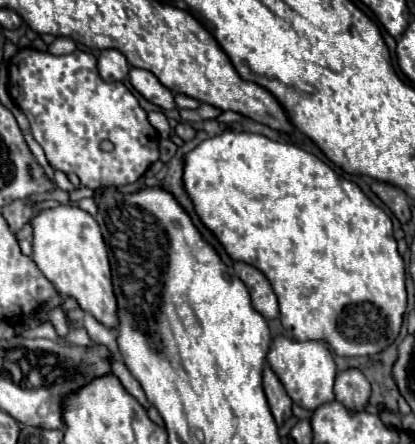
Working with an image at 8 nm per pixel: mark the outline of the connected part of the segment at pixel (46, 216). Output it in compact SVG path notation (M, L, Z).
M75 204L45 208L31 220L33 252L37 268L55 284L63 296L77 298L79 306L93 314L107 328L117 326L117 302L111 286L111 268L99 224L91 214Z

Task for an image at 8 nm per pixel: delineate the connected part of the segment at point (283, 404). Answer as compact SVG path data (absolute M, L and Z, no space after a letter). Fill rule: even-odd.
M267 366L263 372L263 388L265 388L265 396L269 402L269 408L275 416L275 422L281 426L285 420L291 418L291 406L293 400L287 396L283 384L279 382L279 378L273 374L273 370Z

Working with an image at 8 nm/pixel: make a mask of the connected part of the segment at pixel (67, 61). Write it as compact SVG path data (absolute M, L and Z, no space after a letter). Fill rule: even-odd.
M35 48L19 50L9 64L9 96L25 112L33 138L45 150L49 164L65 174L77 174L81 184L99 190L105 186L125 186L137 182L147 168L159 158L159 138L147 120L147 112L123 82L105 82L97 70L97 58L89 52L75 50L55 56ZM101 142L113 142L113 150L101 150Z

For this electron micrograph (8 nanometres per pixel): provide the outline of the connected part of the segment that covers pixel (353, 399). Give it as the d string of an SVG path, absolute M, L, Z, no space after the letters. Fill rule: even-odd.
M347 368L335 376L335 398L349 410L363 410L369 394L369 380L357 368Z

